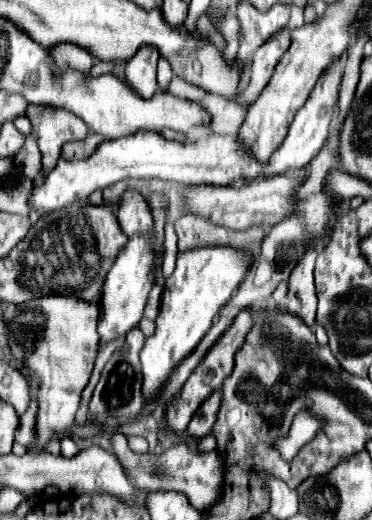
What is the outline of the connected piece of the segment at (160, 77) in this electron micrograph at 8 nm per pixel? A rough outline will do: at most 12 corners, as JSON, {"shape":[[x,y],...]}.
{"shape":[[160,57],[157,82],[164,90],[172,80],[172,66],[166,58]]}

